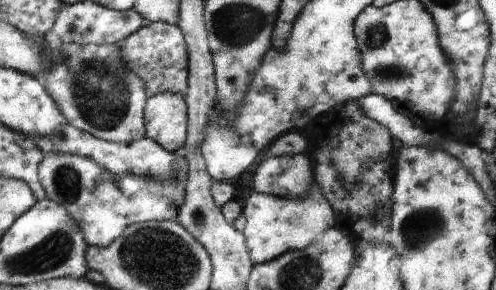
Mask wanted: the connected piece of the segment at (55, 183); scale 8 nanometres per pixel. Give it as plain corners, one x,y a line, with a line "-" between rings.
46,154
39,164
39,180
46,198
67,209
82,229
89,246
107,248
133,223
174,220
186,198
188,162
167,180
147,180
134,174
109,175
94,160
74,154

